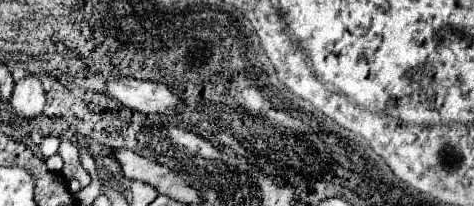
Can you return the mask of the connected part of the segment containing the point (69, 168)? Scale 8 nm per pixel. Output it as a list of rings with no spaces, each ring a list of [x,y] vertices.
[[[62,140],[62,142],[60,142],[58,154],[60,154],[62,160],[64,160],[64,170],[62,170],[64,174],[72,174],[72,176],[76,178],[76,176],[80,176],[80,174],[86,172],[86,170],[82,170],[80,166],[76,166],[76,164],[80,164],[78,148],[76,148],[70,140]]]

